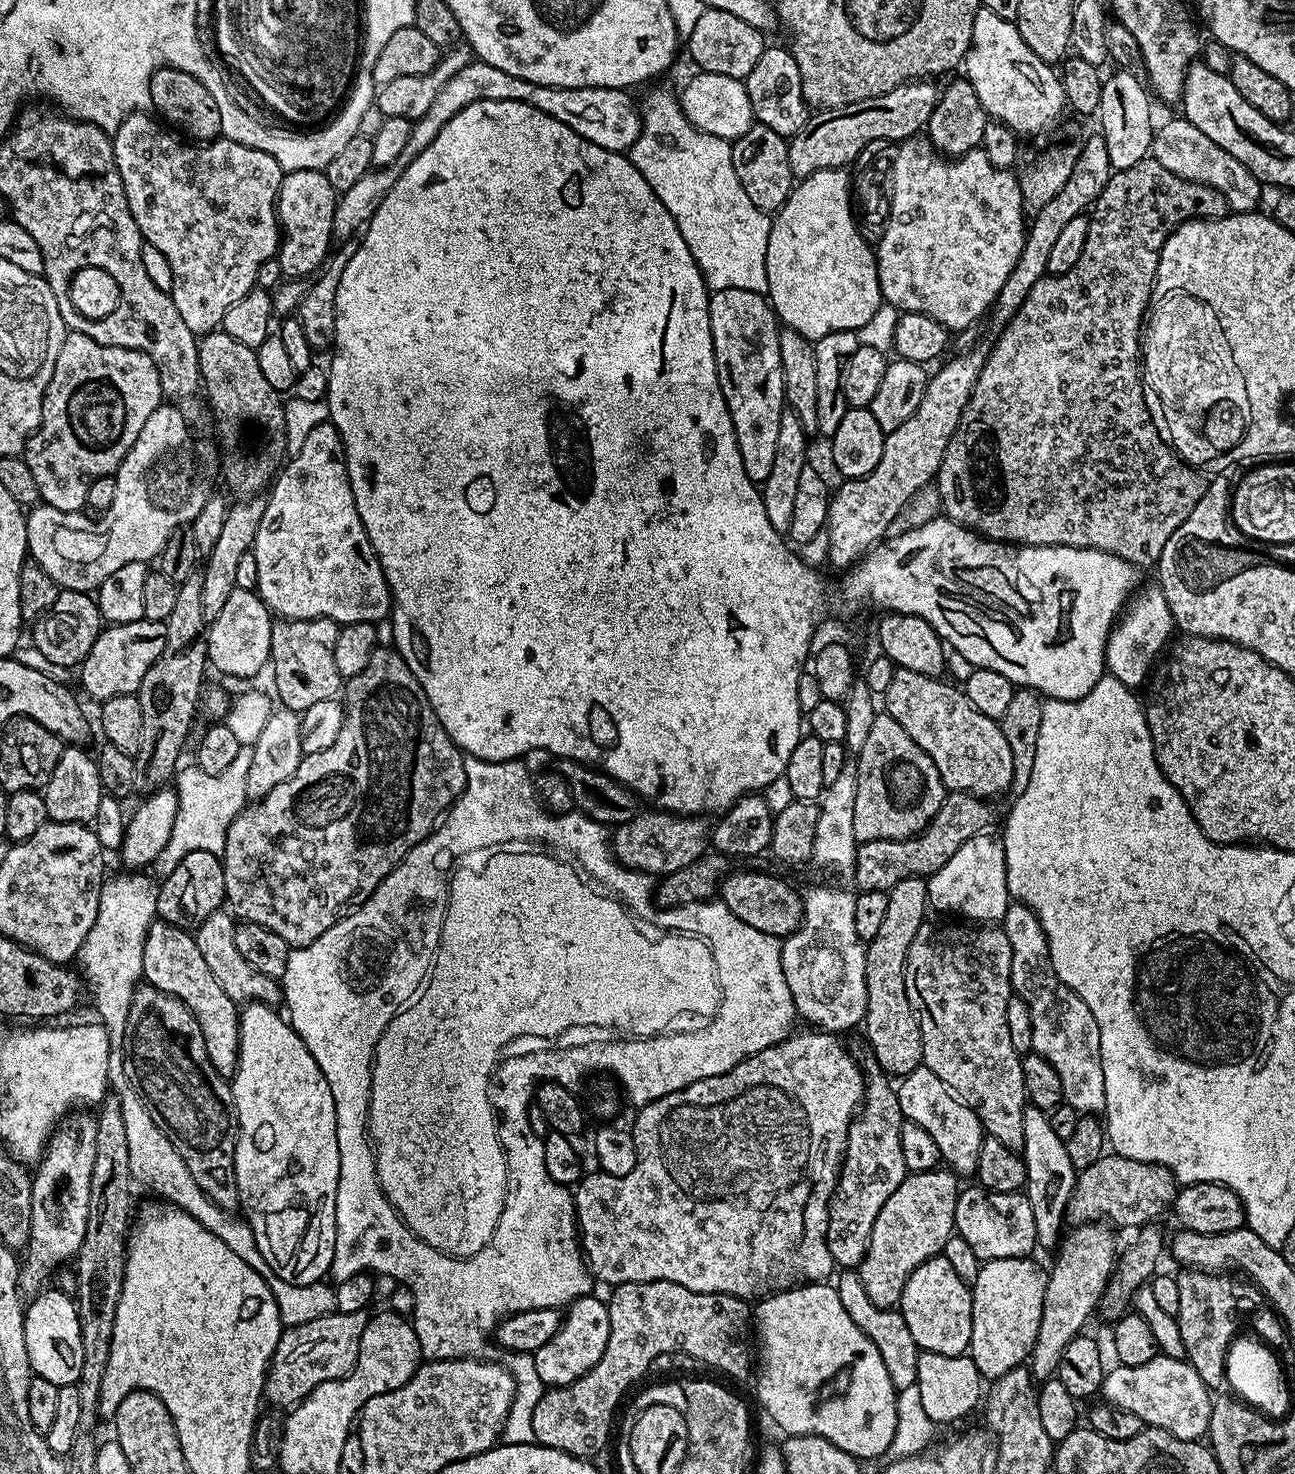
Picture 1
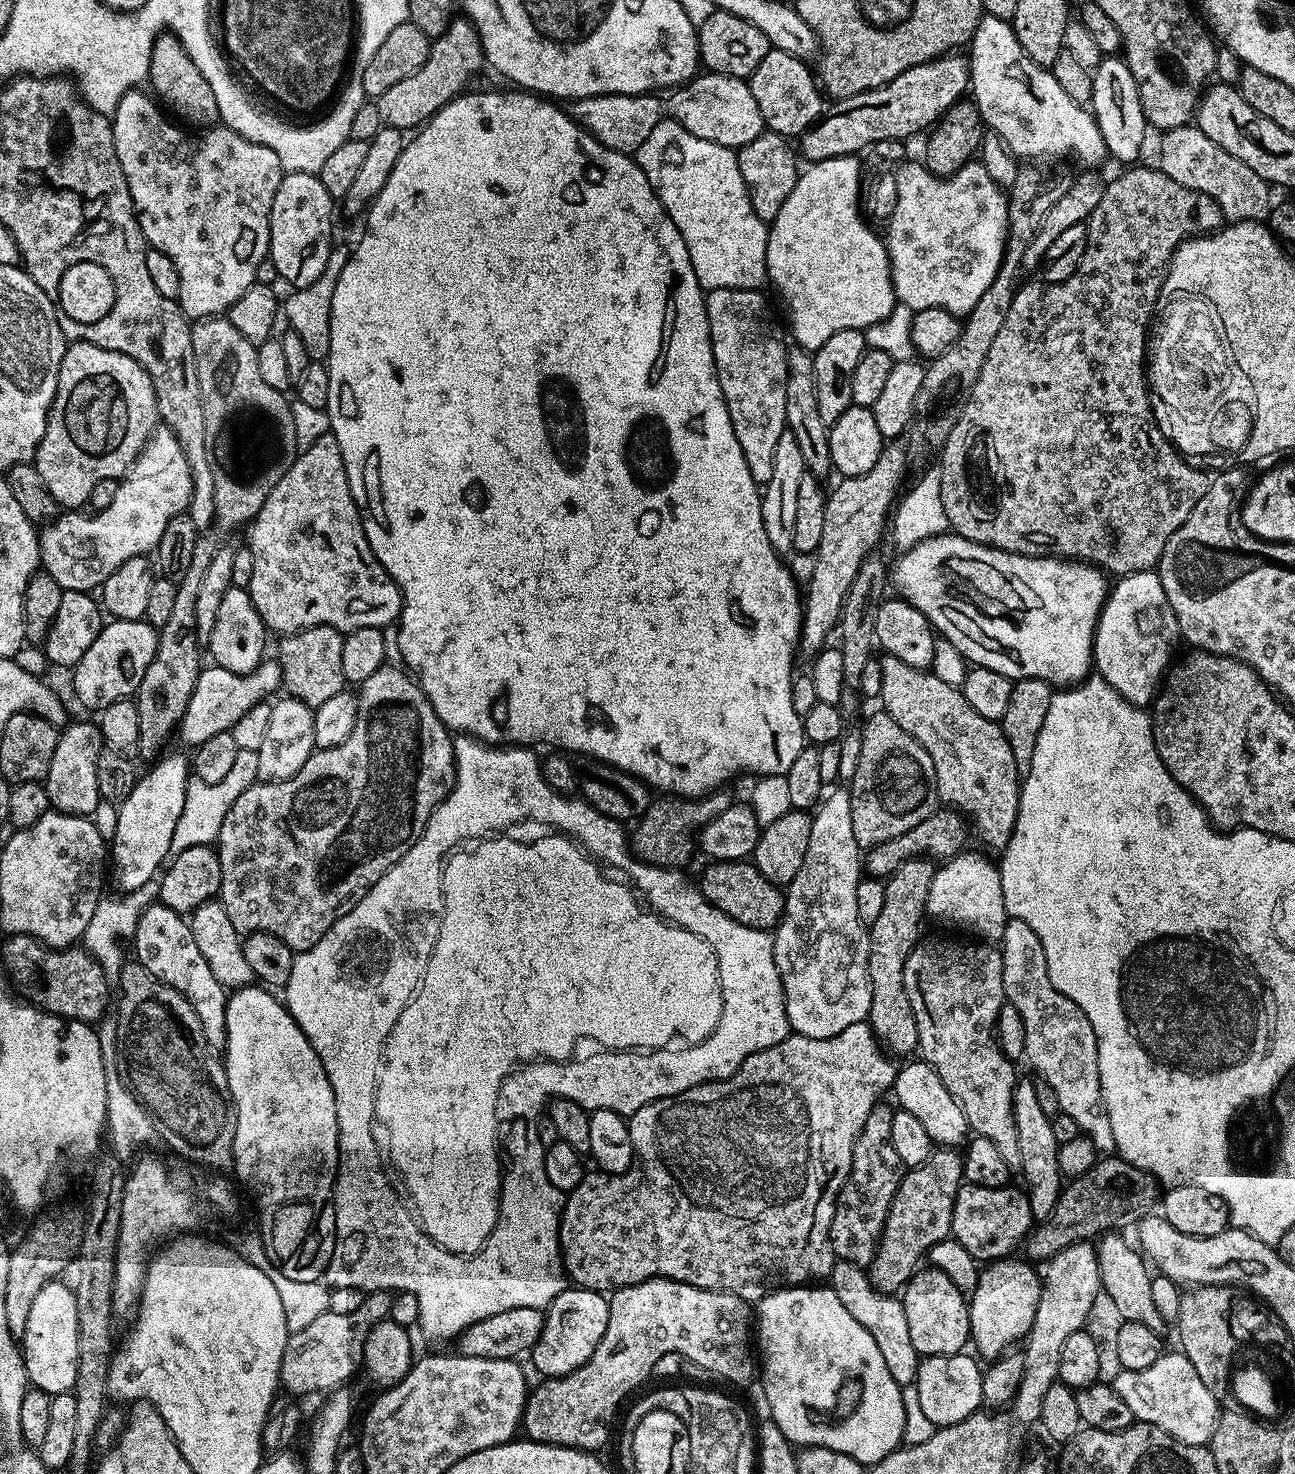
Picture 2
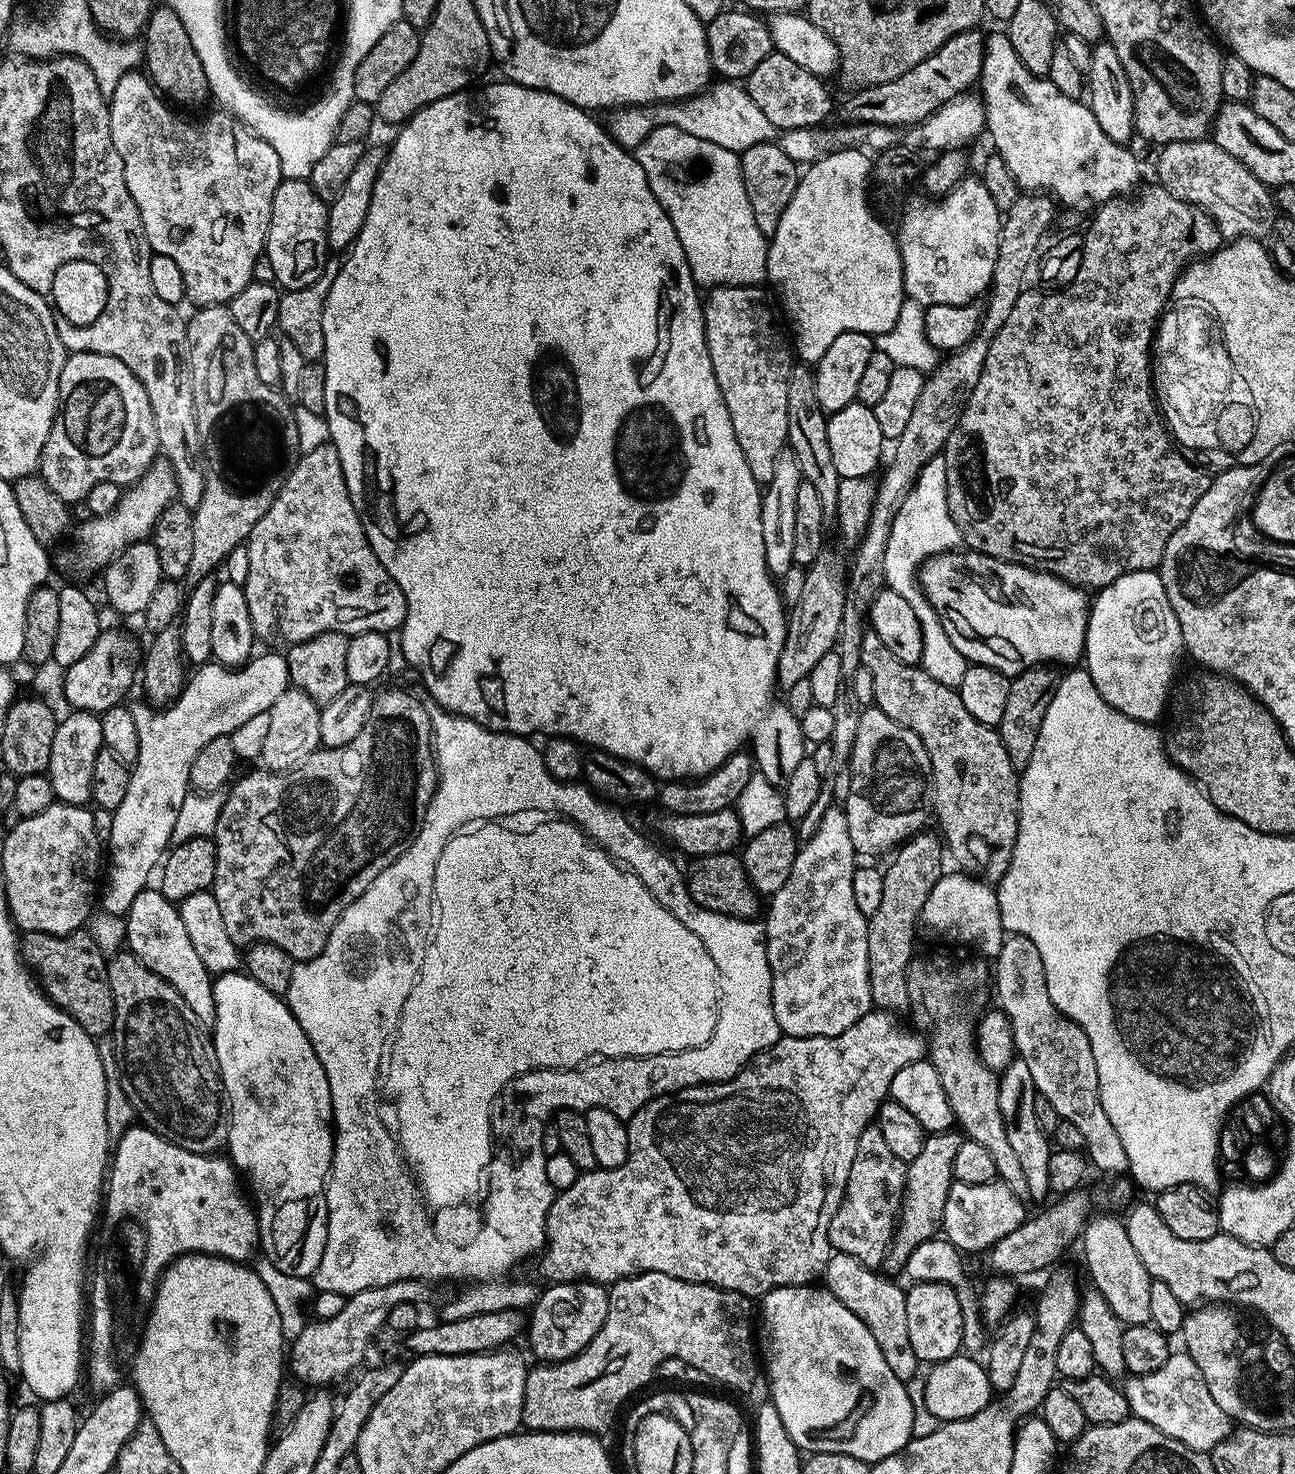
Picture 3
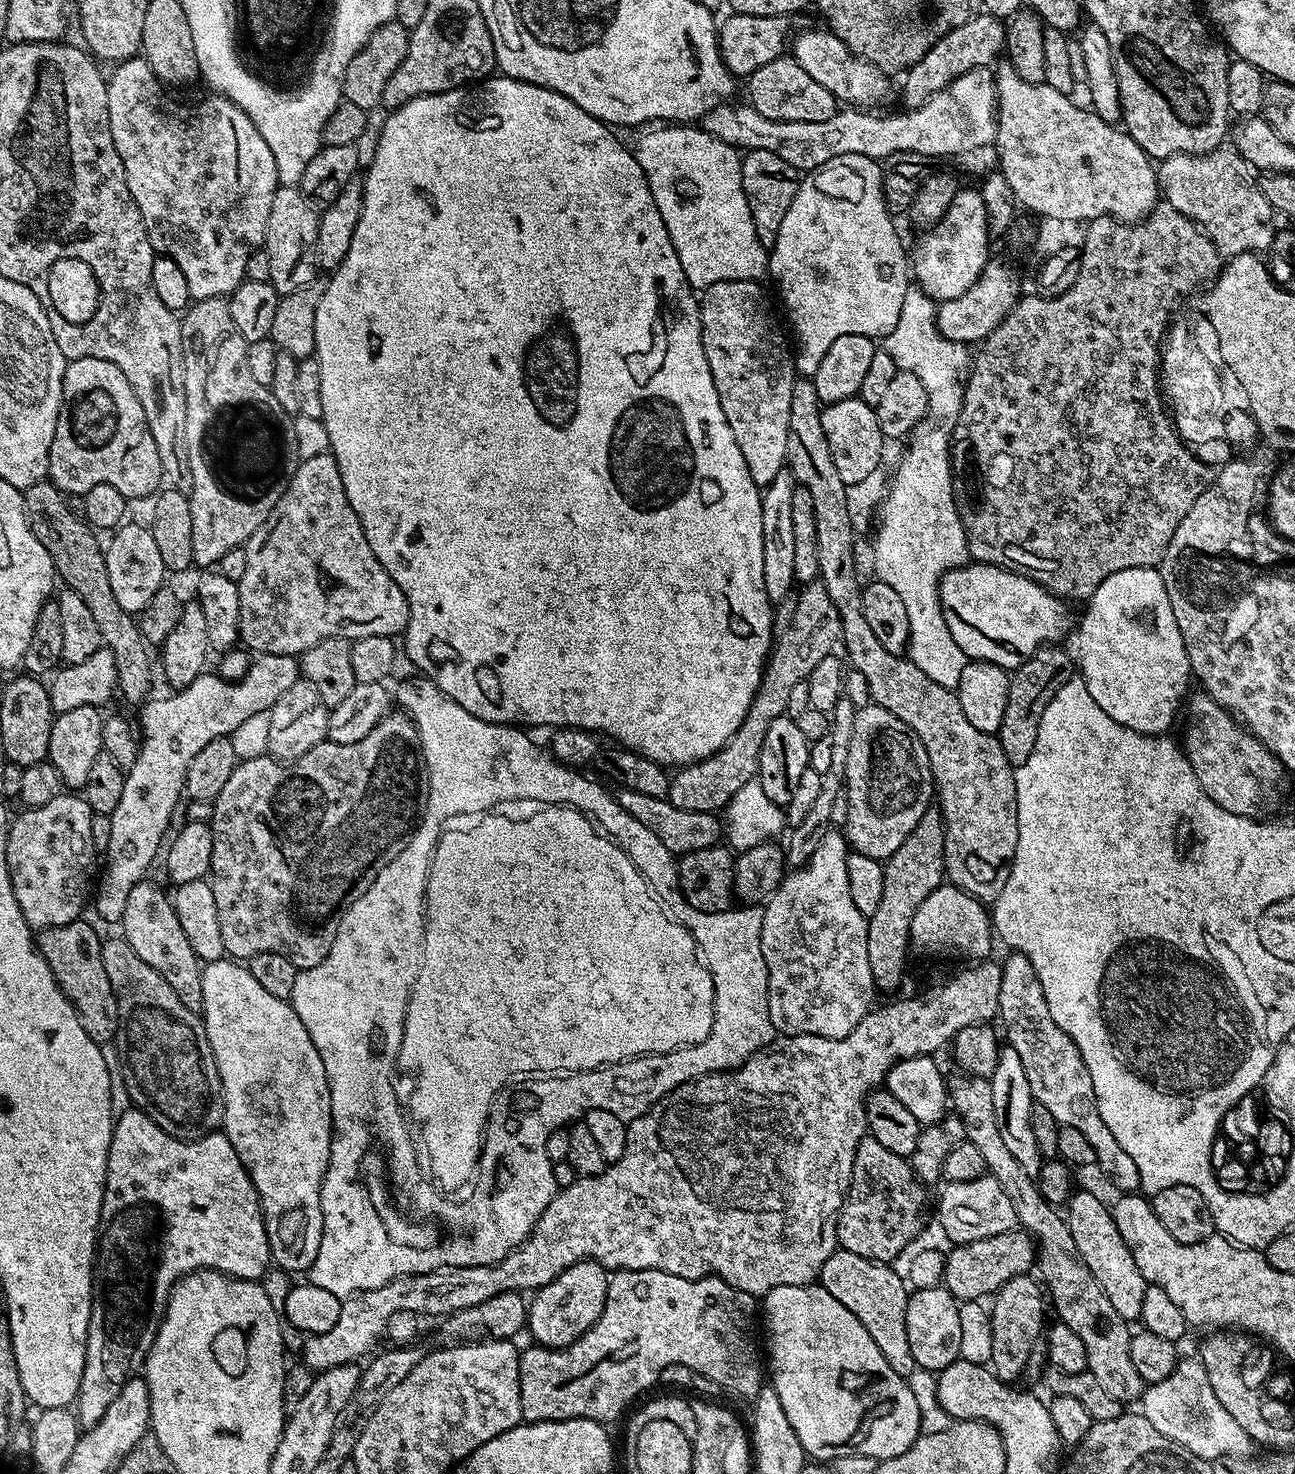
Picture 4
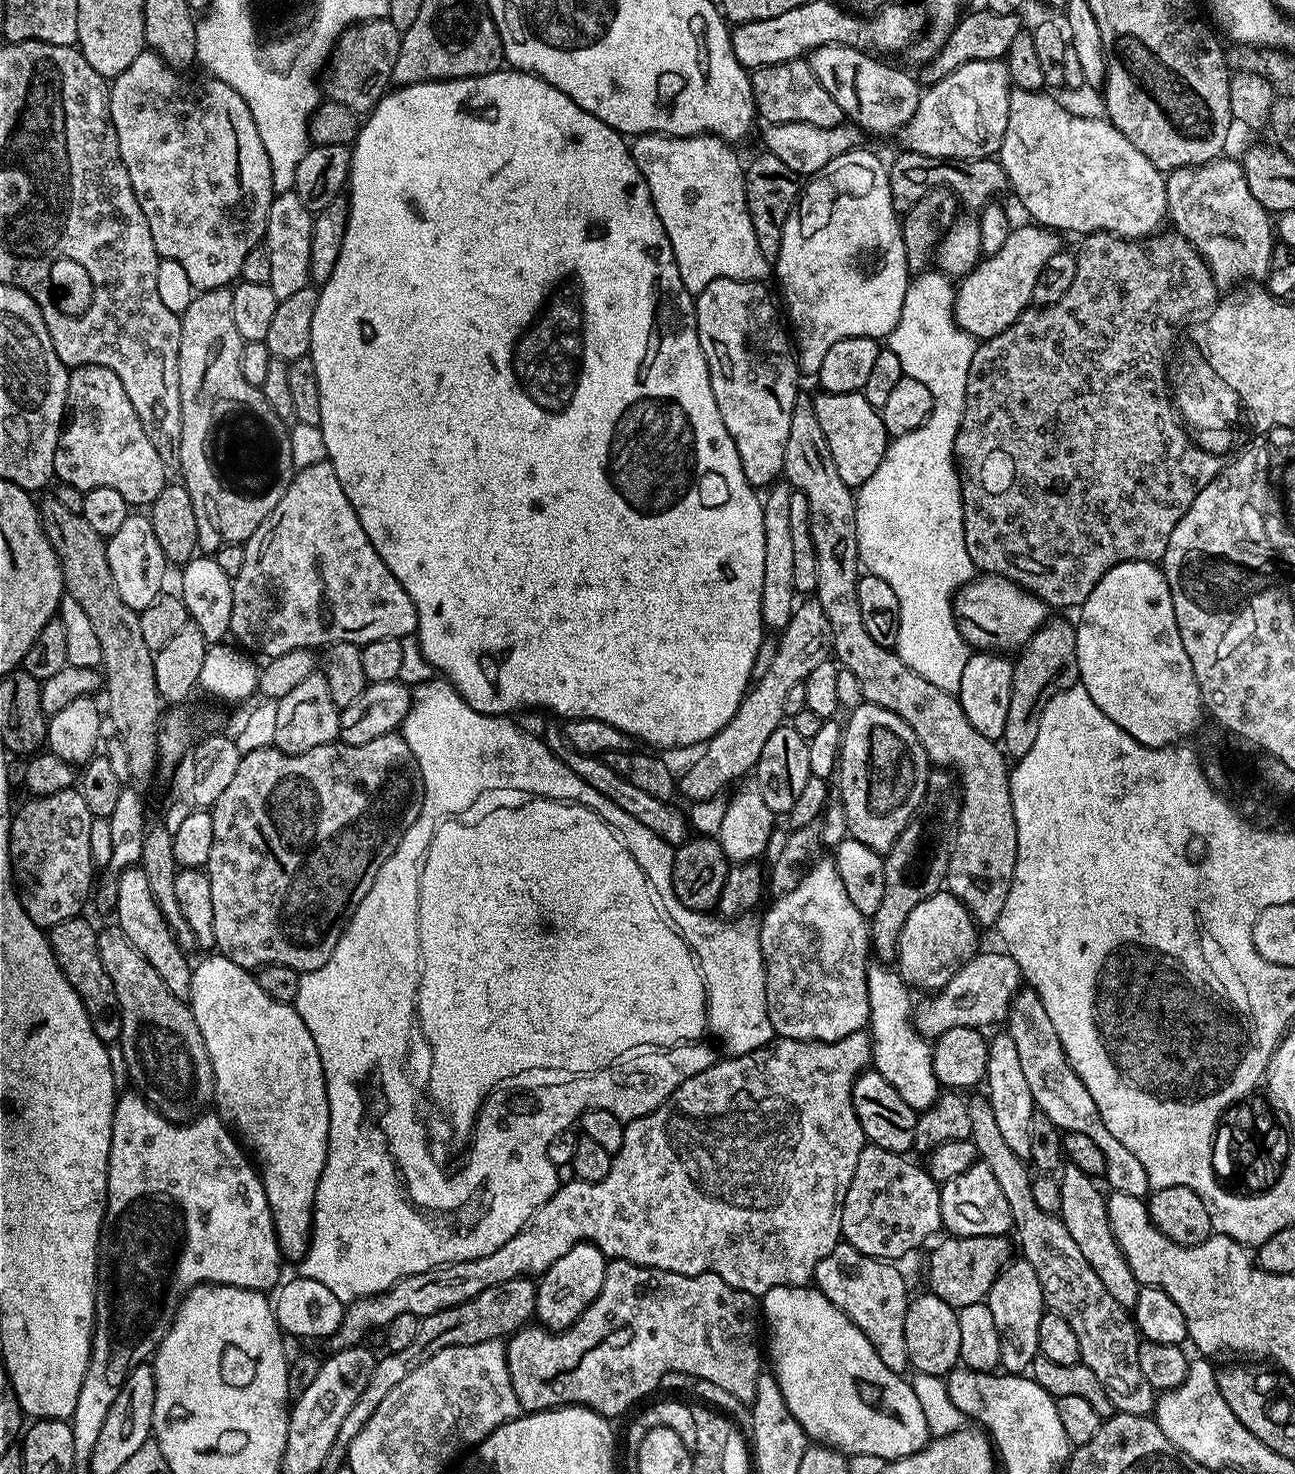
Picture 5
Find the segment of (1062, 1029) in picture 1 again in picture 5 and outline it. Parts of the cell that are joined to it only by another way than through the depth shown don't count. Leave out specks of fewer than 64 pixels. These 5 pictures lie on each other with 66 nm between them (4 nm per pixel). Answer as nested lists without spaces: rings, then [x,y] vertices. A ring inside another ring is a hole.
[[[1021,987],[1008,1012],[1006,1031],[1010,1038],[1014,1038],[1014,1047],[1018,1049],[1022,1071],[1038,1111],[1046,1114],[1055,1128],[1064,1132],[1086,1134],[1095,1142],[1106,1158],[1104,1176],[1111,1191],[1147,1197],[1150,1185],[1142,1162],[1138,1162],[1138,1158],[1134,1158],[1134,1154],[1130,1154],[1130,1150],[1126,1150],[1126,1146],[1122,1146],[1122,1142],[1118,1142],[1118,1138],[1114,1138],[1114,1134],[1106,1130],[1106,1122],[1102,1122],[1102,1114],[1098,1114],[1098,1106],[1094,1106],[1090,1090],[1086,1090],[1082,1078],[1078,1078],[1078,1074],[1070,1066],[1066,1050],[1058,1038],[1058,1030],[1054,1030],[1054,1022],[1050,1022],[1046,1015],[1046,1006],[1042,1006],[1035,988]]]

